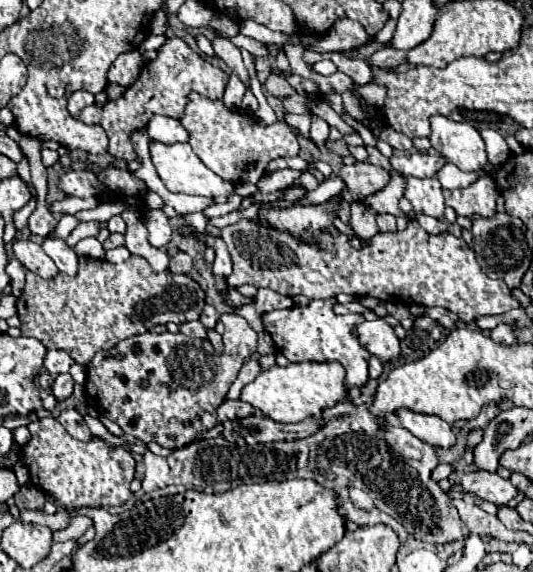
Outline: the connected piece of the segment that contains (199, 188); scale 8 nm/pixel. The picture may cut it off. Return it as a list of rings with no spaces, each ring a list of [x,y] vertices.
[[[149,141],[149,149],[151,149],[151,159],[153,165],[161,177],[161,181],[165,183],[165,187],[173,193],[187,193],[187,195],[205,195],[205,197],[213,197],[215,203],[223,203],[227,201],[229,195],[233,195],[233,185],[223,181],[219,175],[215,175],[209,167],[205,167],[201,163],[201,159],[193,153],[189,143],[171,143],[165,145],[161,141]]]

